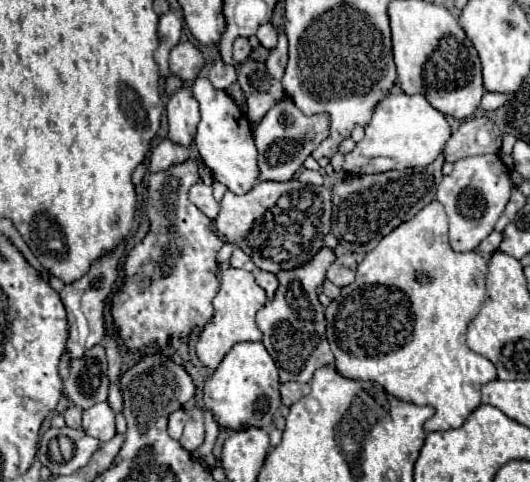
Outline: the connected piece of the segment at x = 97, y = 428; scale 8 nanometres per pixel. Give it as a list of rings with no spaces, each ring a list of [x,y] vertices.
[[[98,403],[82,411],[82,431],[100,441],[110,441],[116,435],[114,411],[108,403]]]

